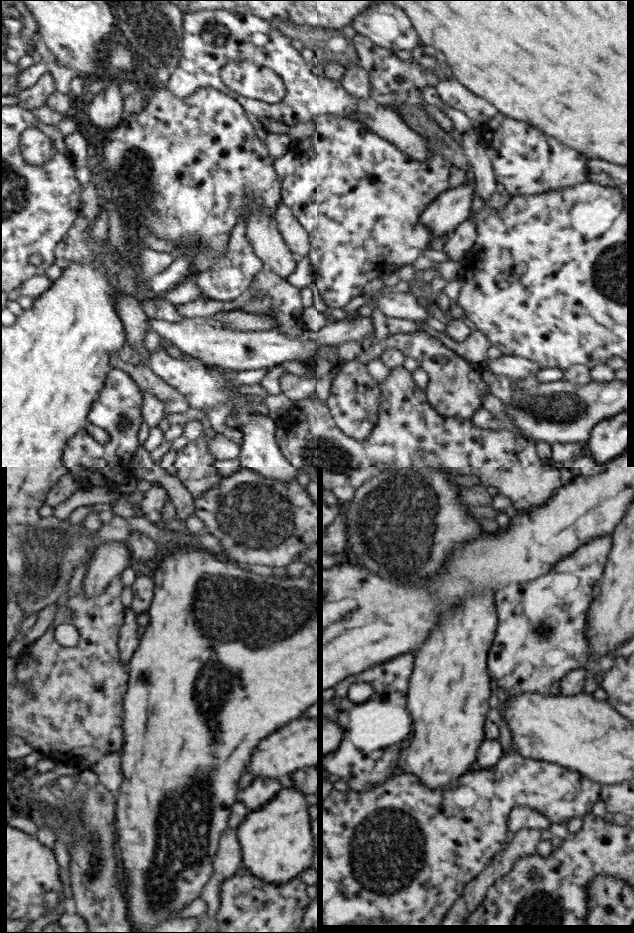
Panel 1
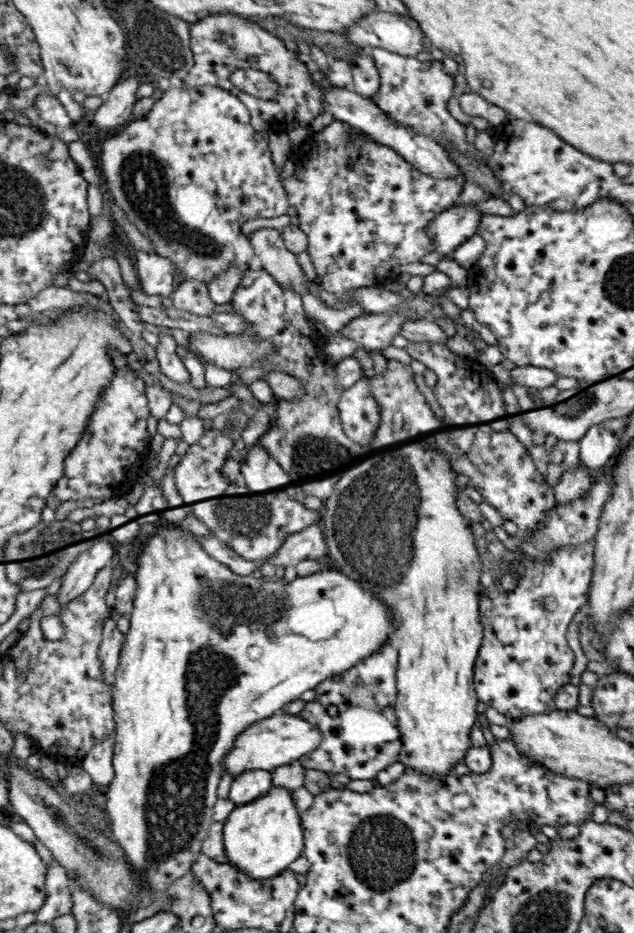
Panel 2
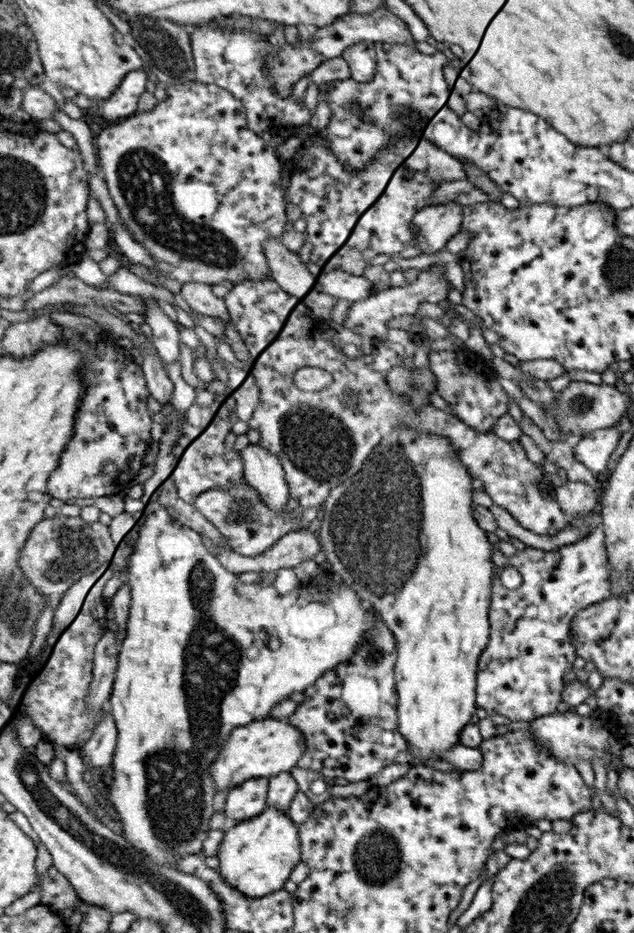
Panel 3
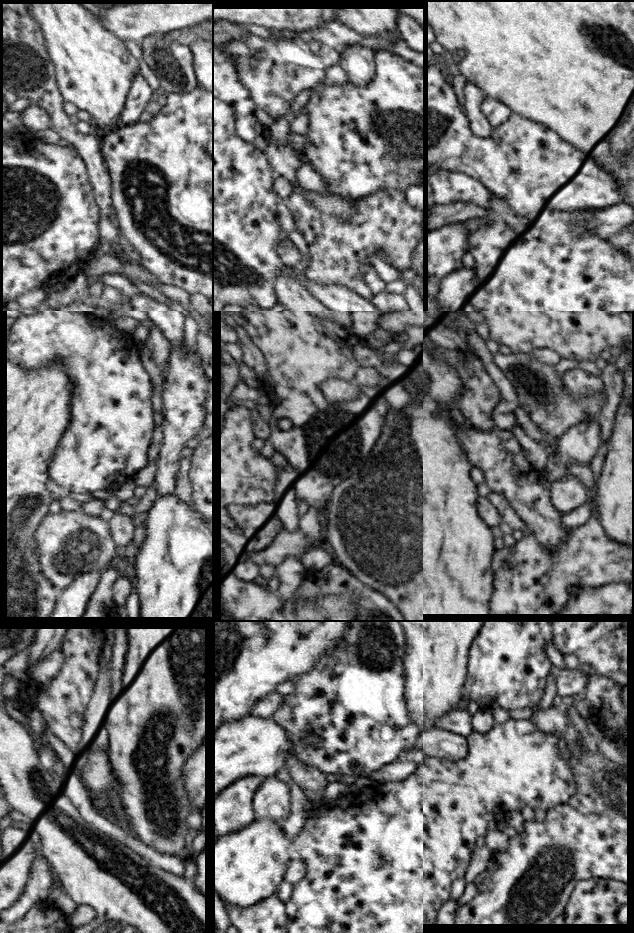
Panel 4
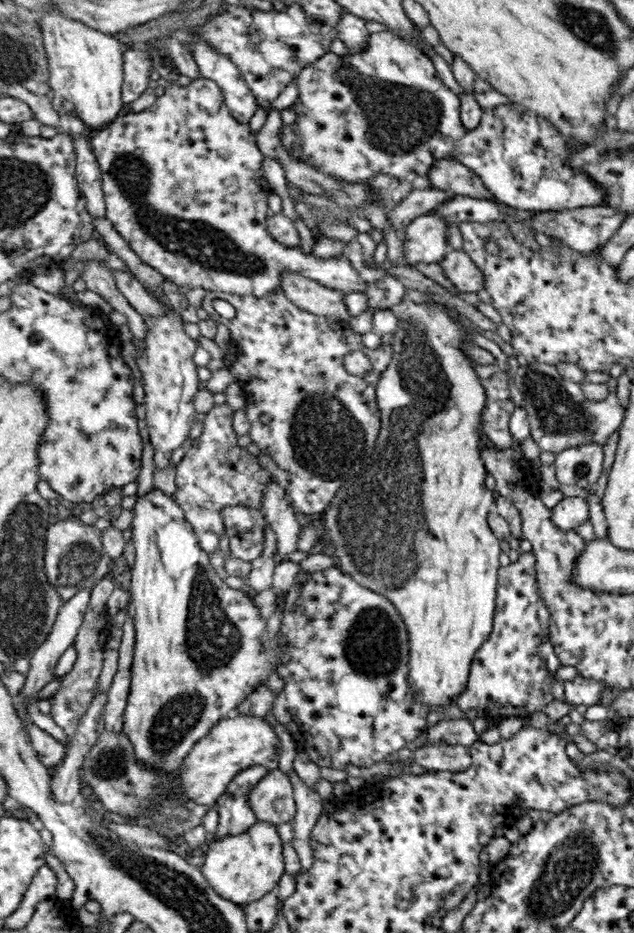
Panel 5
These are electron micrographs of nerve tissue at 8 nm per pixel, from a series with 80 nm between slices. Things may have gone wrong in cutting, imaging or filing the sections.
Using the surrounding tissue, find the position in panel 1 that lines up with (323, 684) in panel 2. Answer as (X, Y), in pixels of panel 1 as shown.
(336, 682)

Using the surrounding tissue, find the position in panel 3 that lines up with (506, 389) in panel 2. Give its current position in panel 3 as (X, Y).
(504, 379)

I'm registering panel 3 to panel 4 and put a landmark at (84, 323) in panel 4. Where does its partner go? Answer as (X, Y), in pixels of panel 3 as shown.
(75, 326)

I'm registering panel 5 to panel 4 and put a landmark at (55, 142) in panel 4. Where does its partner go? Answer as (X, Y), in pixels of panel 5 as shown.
(44, 133)

